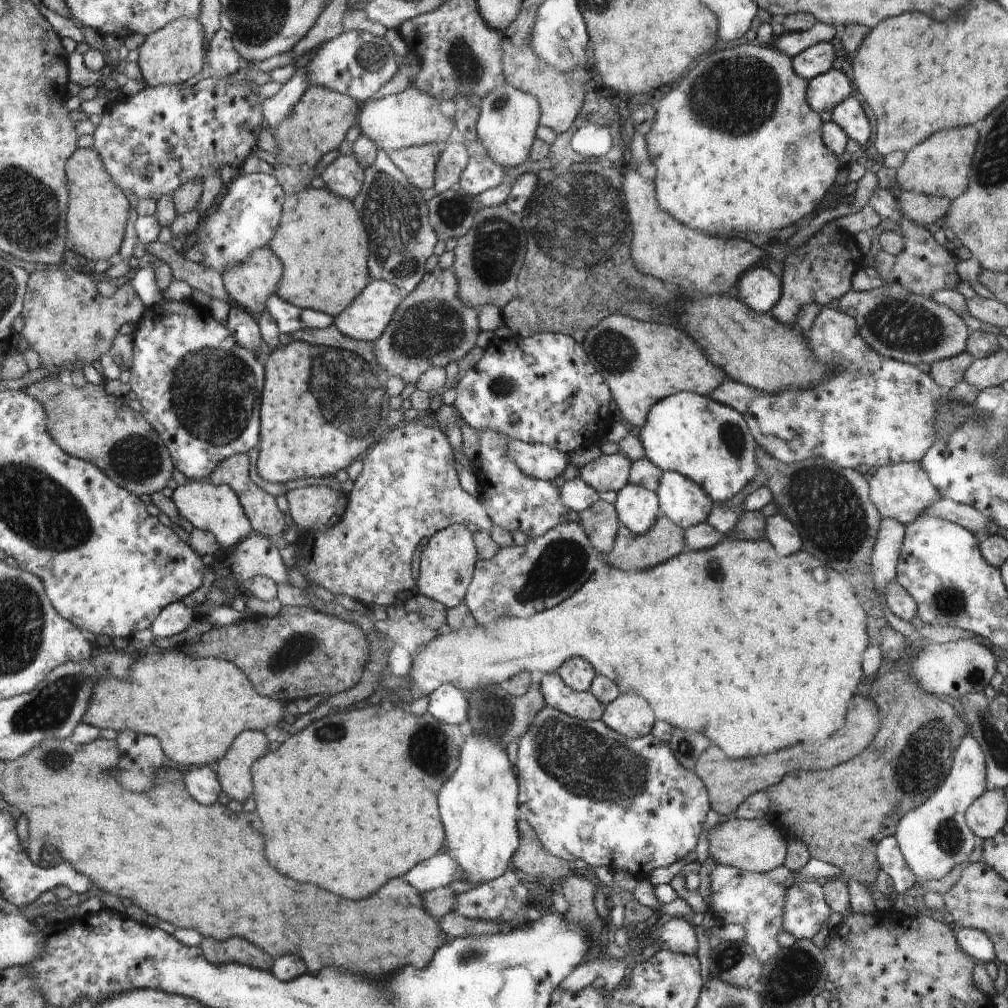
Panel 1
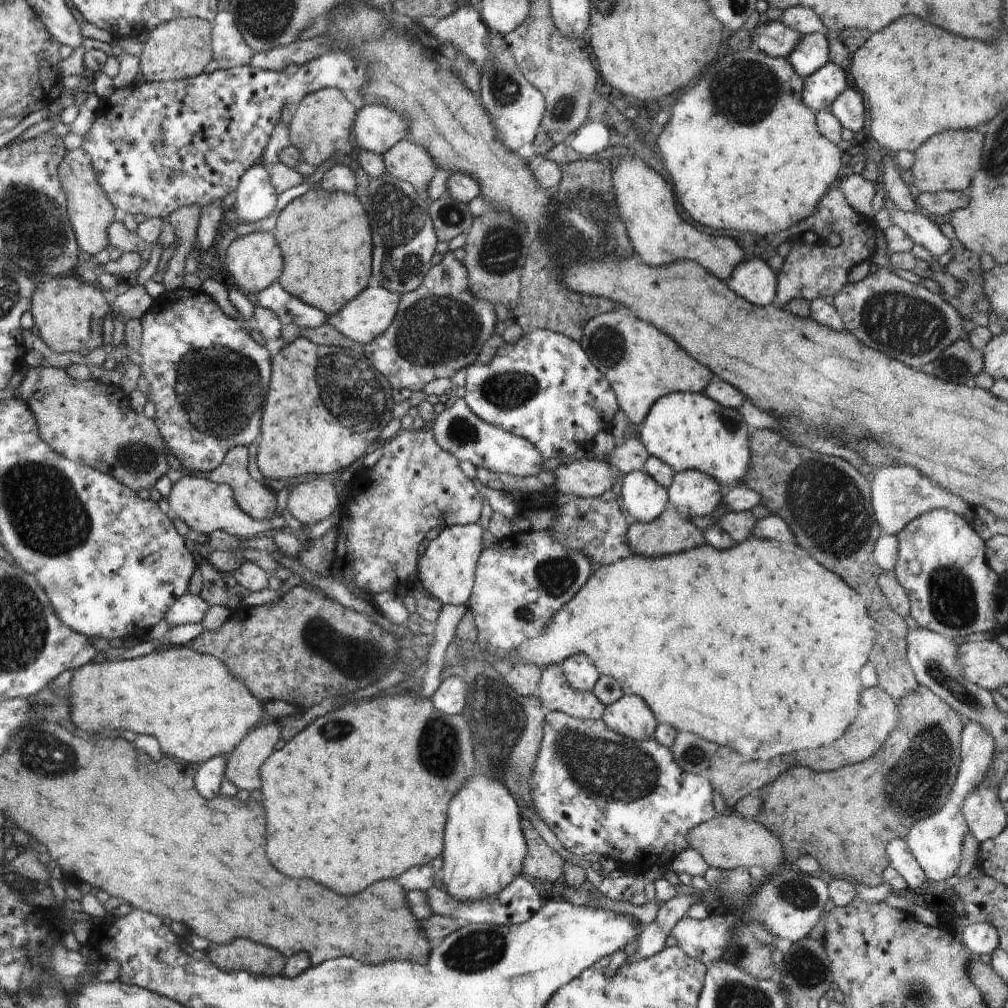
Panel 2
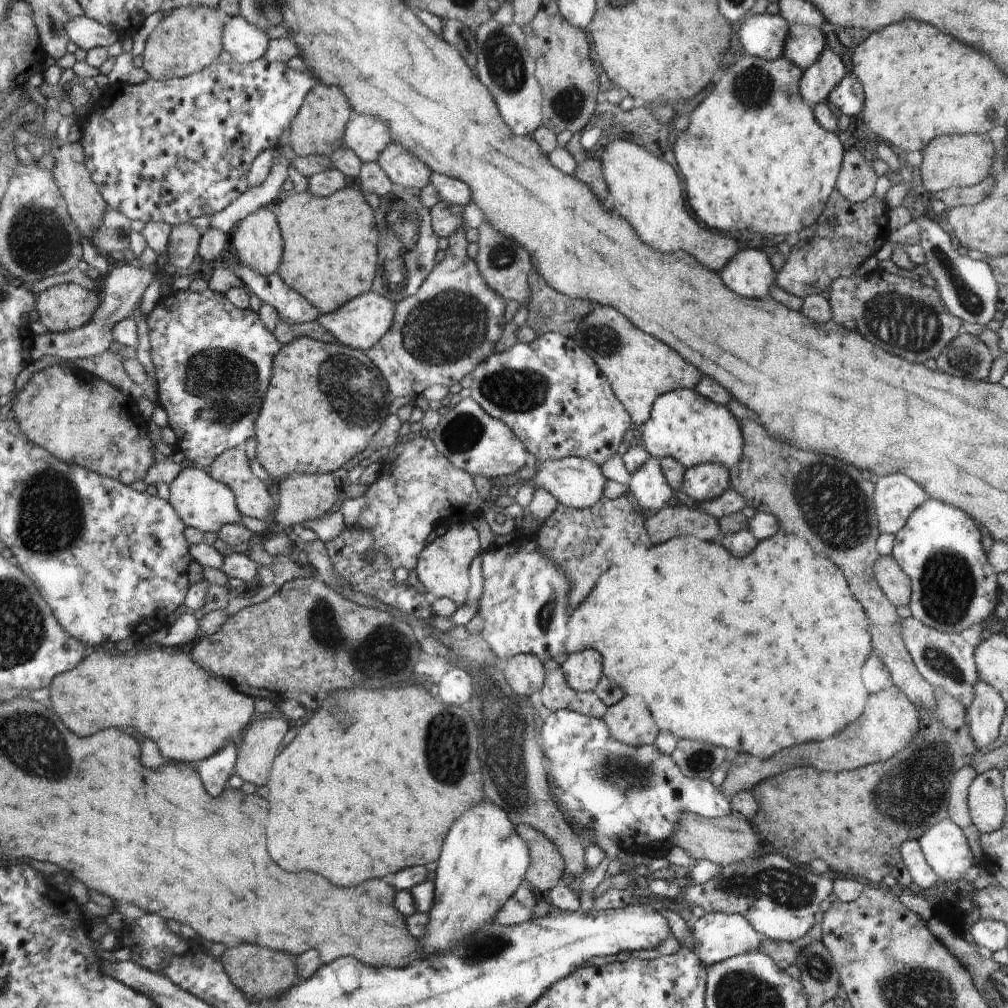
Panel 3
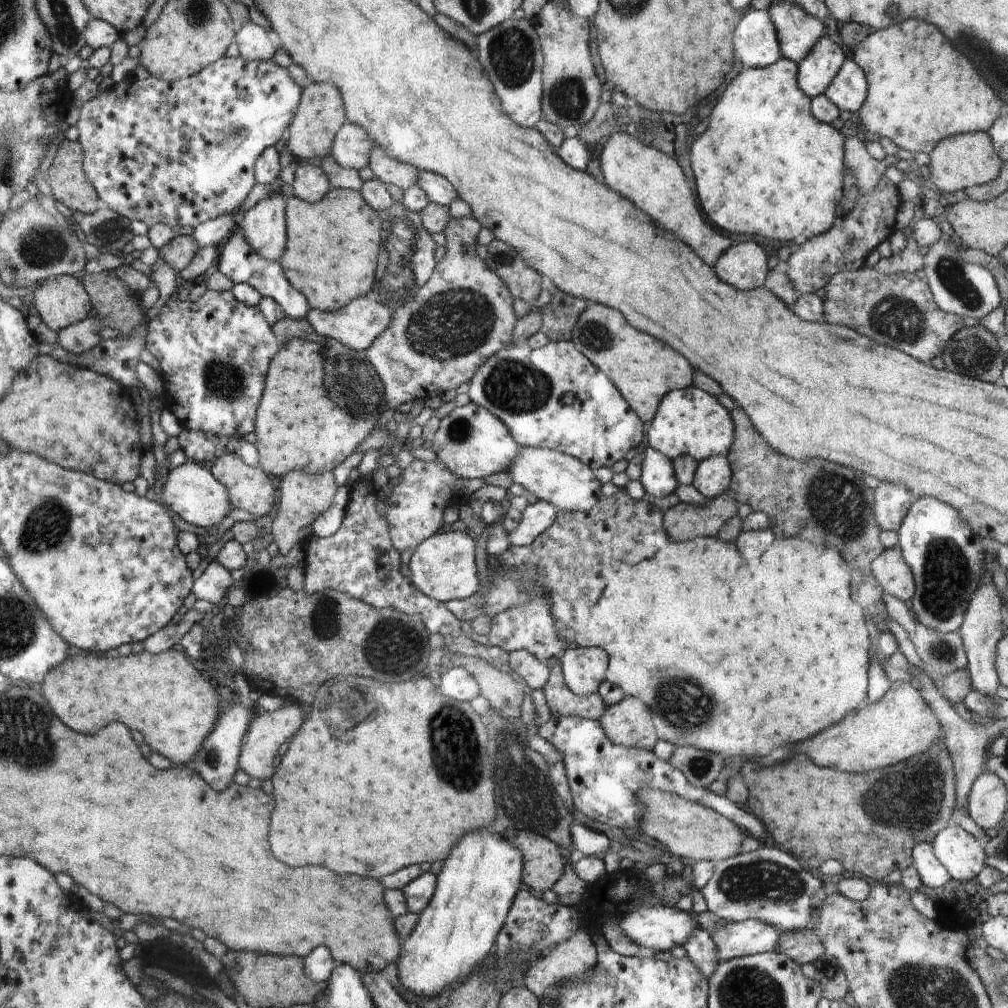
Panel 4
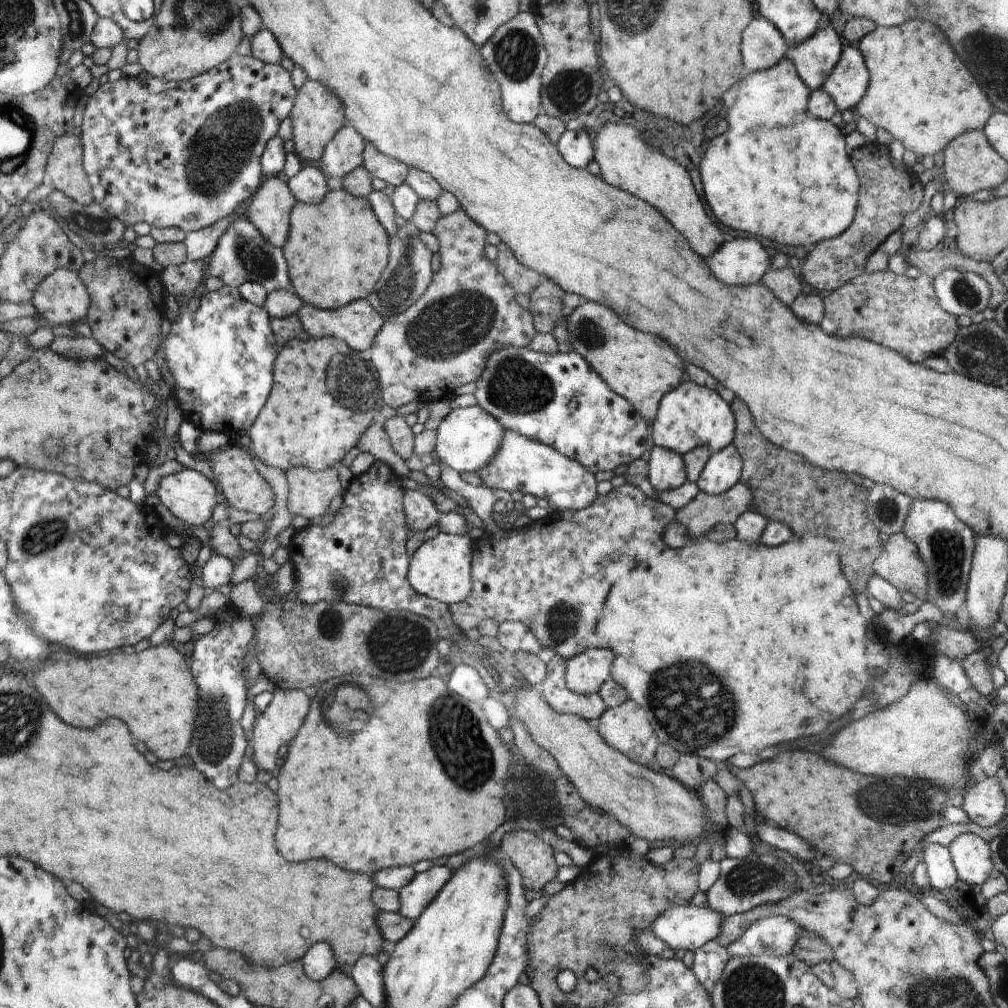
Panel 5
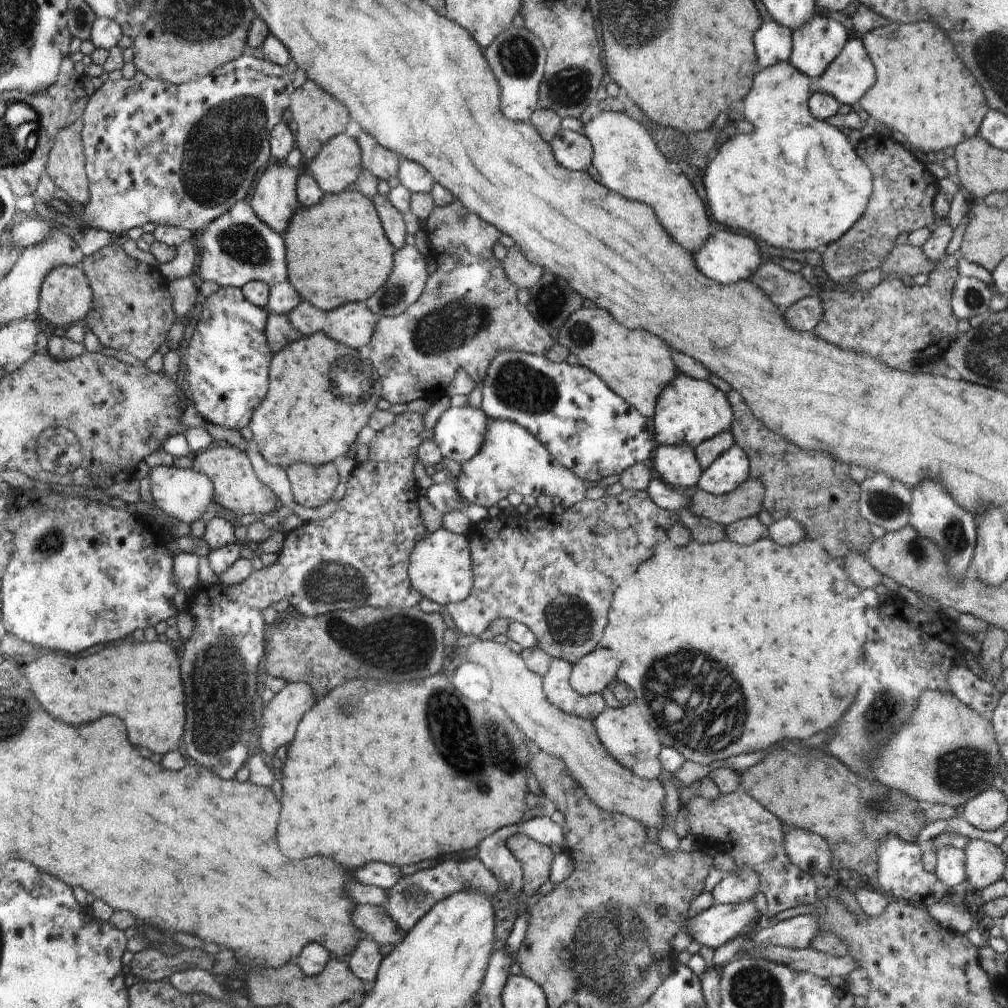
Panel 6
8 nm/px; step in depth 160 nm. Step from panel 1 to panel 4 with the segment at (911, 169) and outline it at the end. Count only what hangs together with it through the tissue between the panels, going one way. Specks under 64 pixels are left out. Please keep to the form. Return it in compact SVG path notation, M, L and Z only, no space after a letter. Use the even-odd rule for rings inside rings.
M986 132L951 135L940 140L930 154L930 180L939 194L952 194L972 186L992 182L998 178L1003 161L994 150L992 140Z

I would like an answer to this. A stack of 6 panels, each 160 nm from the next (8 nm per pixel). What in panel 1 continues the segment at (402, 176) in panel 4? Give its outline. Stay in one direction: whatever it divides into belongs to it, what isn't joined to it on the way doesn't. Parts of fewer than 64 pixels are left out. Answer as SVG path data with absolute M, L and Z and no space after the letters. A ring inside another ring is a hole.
M428 143L396 149L389 155L412 186L428 190L435 185L435 166L439 162L440 154L442 154L440 145Z

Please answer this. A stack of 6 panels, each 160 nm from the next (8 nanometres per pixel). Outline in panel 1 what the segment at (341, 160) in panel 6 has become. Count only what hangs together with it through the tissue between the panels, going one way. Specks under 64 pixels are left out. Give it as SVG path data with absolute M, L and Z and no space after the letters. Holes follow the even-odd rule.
M410 87L400 94L384 95L368 102L364 110L361 110L357 124L362 135L366 135L378 149L385 150L388 154L396 149L428 143L443 147L454 124L448 116L442 114L439 104L432 95Z

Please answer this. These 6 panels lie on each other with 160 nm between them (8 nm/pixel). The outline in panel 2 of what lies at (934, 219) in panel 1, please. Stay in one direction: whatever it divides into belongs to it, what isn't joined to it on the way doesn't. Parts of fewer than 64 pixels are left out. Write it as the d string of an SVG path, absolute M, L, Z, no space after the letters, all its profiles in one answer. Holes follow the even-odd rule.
M940 191L937 193L923 193L917 198L920 211L931 218L939 214L946 214L956 210L962 210L970 204L970 196L966 191Z

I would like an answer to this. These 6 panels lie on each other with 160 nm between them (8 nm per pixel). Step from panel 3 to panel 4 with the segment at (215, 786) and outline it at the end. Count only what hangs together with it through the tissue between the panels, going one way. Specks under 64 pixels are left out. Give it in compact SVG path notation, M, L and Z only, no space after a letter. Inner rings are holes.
M228 702L226 706L222 706L216 728L212 730L192 762L194 770L200 770L200 774L204 774L204 778L208 778L208 782L212 782L212 786L216 786L216 790L226 790L226 786L232 782L232 778L235 779L235 775L238 773L240 746L243 746L244 734L248 733L248 724L250 724L250 710L246 706L240 706L234 702Z

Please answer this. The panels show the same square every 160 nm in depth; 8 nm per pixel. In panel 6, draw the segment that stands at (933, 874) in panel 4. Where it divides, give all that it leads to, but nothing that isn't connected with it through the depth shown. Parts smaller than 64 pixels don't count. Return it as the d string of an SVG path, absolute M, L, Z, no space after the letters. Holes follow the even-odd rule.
M952 847L936 850L937 865L934 872L947 888L951 889L966 881L965 852Z

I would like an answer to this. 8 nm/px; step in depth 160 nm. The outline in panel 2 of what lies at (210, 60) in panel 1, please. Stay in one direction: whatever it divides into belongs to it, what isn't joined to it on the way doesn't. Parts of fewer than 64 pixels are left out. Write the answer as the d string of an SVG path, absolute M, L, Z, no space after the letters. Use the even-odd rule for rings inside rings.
M221 8L214 22L212 46L220 69L250 65L255 52L241 37L233 14Z

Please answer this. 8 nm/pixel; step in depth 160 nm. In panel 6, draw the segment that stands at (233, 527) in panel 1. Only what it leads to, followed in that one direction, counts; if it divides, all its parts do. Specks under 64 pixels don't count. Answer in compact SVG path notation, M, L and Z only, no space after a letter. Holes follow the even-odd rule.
M158 466L150 469L149 480L154 505L160 508L165 515L177 521L188 523L188 525L202 517L204 510L212 500L212 492L215 492L214 484L206 475L196 473L191 469Z

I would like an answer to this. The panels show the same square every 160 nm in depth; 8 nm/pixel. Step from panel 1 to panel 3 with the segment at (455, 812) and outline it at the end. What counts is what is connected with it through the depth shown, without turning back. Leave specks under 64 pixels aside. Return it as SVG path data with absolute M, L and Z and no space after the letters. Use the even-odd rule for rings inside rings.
M488 800L466 810L451 827L435 870L434 905L428 922L428 936L424 940L428 947L424 949L420 943L423 958L450 950L452 942L466 940L486 922L493 922L496 912L525 883L531 854L516 827L506 810L488 804Z

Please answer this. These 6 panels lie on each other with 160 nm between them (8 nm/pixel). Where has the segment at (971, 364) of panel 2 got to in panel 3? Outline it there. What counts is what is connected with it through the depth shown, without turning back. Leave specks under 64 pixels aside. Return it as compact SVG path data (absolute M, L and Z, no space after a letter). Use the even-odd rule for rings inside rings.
M972 334L956 336L938 356L938 370L952 377L986 381L994 354Z

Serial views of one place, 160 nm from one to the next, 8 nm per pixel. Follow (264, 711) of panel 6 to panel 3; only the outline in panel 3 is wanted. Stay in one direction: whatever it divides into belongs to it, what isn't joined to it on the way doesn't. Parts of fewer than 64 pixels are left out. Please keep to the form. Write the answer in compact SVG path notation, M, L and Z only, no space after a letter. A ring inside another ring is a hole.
M261 716L241 739L236 775L243 783L266 786L272 760L288 732L284 717Z

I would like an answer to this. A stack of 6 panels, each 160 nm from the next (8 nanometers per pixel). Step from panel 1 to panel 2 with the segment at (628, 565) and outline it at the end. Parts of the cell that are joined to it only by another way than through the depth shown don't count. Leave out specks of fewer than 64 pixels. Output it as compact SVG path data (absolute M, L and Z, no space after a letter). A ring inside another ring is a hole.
M664 509L664 512L650 522L631 520L627 532L629 545L634 555L657 557L676 554L706 544L703 530L696 527L690 519L684 518L676 509Z

